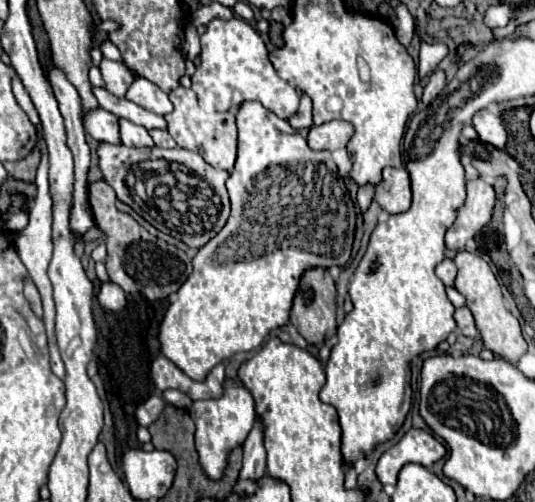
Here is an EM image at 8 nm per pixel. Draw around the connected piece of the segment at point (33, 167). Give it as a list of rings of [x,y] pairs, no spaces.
[[[43,130],[38,133],[38,140],[32,153],[25,159],[18,162],[3,162],[8,174],[24,182],[33,182],[36,178],[37,170],[40,164],[40,151],[38,142],[44,138]]]

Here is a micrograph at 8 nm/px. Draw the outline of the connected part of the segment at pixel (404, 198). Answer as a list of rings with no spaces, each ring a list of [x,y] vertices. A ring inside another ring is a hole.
[[[386,167],[382,181],[376,185],[374,199],[388,213],[404,213],[410,207],[410,173],[406,167]]]

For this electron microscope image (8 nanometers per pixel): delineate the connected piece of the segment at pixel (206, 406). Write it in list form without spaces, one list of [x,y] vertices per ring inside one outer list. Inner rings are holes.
[[[224,379],[222,397],[208,401],[194,401],[190,407],[190,417],[196,423],[196,449],[200,455],[202,469],[208,473],[210,479],[220,479],[230,451],[244,443],[248,431],[252,429],[252,423],[256,421],[252,393],[234,379]]]

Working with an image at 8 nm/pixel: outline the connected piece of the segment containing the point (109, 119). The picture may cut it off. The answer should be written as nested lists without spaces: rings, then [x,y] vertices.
[[[104,109],[88,111],[88,115],[84,115],[84,125],[86,125],[86,133],[90,133],[96,141],[110,143],[110,145],[122,145],[116,115]]]

